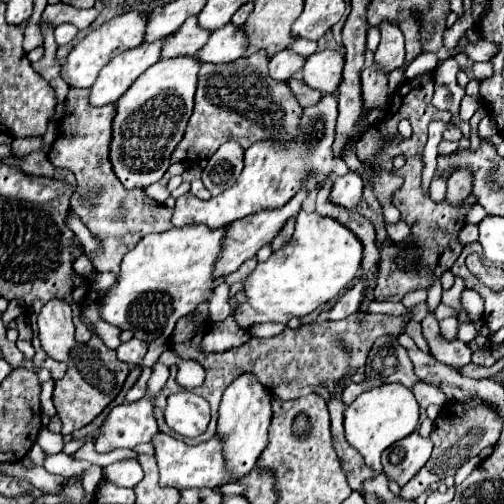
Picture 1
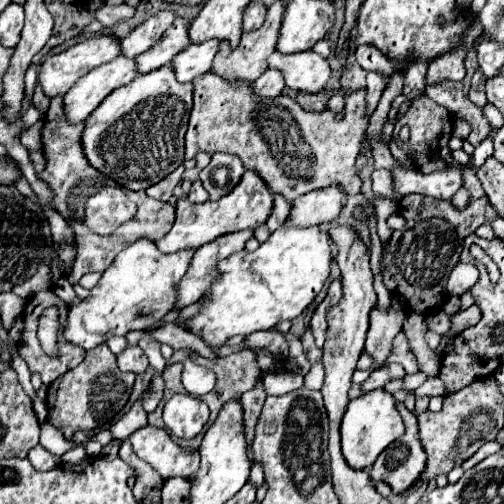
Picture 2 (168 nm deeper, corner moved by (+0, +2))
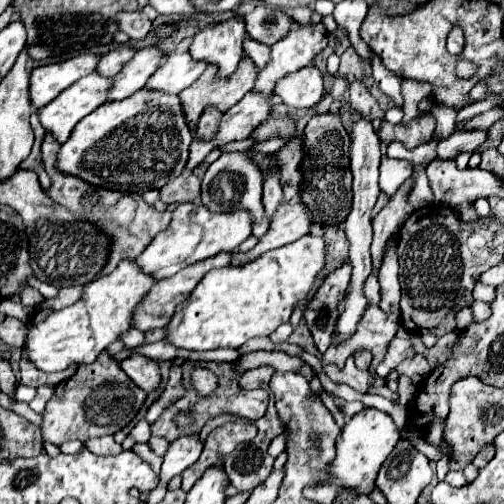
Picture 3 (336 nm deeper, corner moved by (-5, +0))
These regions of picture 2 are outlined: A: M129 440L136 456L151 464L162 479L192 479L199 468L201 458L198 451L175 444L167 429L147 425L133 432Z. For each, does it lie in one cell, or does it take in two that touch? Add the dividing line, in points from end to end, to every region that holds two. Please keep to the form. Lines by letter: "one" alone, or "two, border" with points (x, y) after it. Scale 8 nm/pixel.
A: one

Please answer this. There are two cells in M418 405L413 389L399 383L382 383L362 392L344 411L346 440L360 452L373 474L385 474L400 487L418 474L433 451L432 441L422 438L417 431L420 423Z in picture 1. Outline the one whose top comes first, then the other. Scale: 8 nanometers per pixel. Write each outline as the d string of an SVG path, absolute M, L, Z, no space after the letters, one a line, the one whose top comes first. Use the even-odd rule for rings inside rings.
M382 383L365 390L345 407L343 426L346 440L360 452L364 463L373 474L383 474L381 456L388 446L417 431L420 423L418 405L413 389L399 383Z
M418 431L394 442L383 451L381 456L385 476L404 487L424 464L428 462L433 451L433 443L422 438Z

